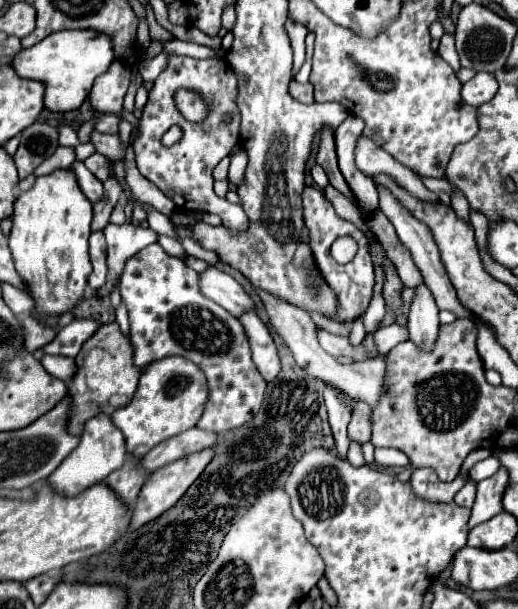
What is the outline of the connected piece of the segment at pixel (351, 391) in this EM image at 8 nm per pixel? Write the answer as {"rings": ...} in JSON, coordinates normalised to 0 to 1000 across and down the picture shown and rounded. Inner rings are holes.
{"rings":[[[496,475],[496,484],[504,488],[504,494],[512,501],[512,511],[519,517],[527,544],[554,563],[554,570],[562,573],[562,580],[581,606],[589,606],[604,619],[616,619],[616,622],[627,622],[627,626],[651,632],[674,652],[697,655],[701,662],[712,662],[720,672],[728,668],[728,655],[736,655],[736,649],[743,649],[743,580],[732,580],[724,589],[712,589],[705,596],[658,599],[647,593],[647,586],[631,583],[616,570],[612,553],[608,553],[608,530],[581,504],[550,498],[546,491],[535,491],[531,484],[519,484],[515,478],[504,478],[504,475]]]}

